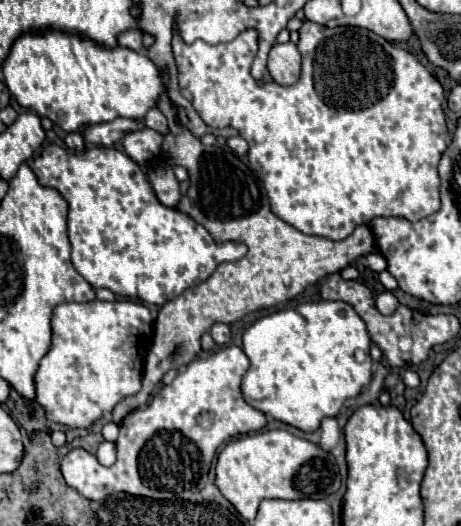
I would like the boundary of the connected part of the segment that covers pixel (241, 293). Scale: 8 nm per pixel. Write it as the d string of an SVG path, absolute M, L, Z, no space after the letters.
M167 94L161 96L159 110L165 114L171 128L171 132L163 138L163 152L167 152L167 160L189 170L191 188L179 202L179 210L205 226L213 240L237 240L247 244L249 252L237 262L219 264L205 282L189 290L189 296L181 294L159 310L159 316L155 320L153 346L145 362L143 388L135 396L127 396L115 406L115 424L119 424L131 410L147 404L153 388L159 384L167 370L187 366L193 358L197 358L201 350L201 336L215 322L231 324L249 312L255 312L257 308L277 306L277 302L289 300L321 278L347 268L359 256L377 252L375 236L369 224L361 224L361 228L355 228L355 232L345 240L333 242L321 236L307 236L291 224L283 222L271 212L263 182L229 148L201 144L199 138L195 138L185 126L179 124L177 110Z

